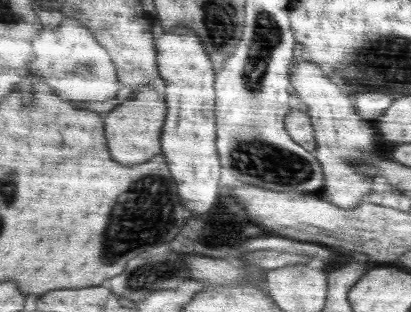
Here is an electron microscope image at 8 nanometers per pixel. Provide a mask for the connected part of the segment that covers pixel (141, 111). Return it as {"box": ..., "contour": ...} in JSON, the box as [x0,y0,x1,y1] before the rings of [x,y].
{"box":[105,86,168,166],"contour":[[[137,86],[130,98],[105,114],[105,138],[109,138],[109,154],[123,166],[138,166],[163,154],[161,137],[168,116],[167,100],[153,86]]]}

